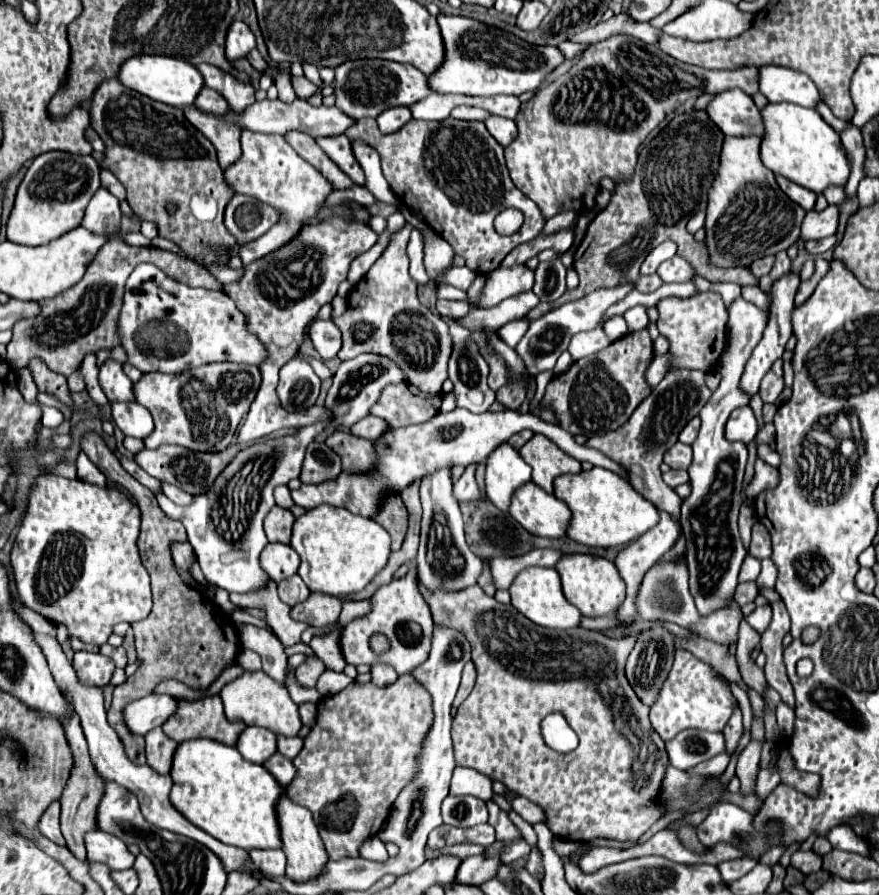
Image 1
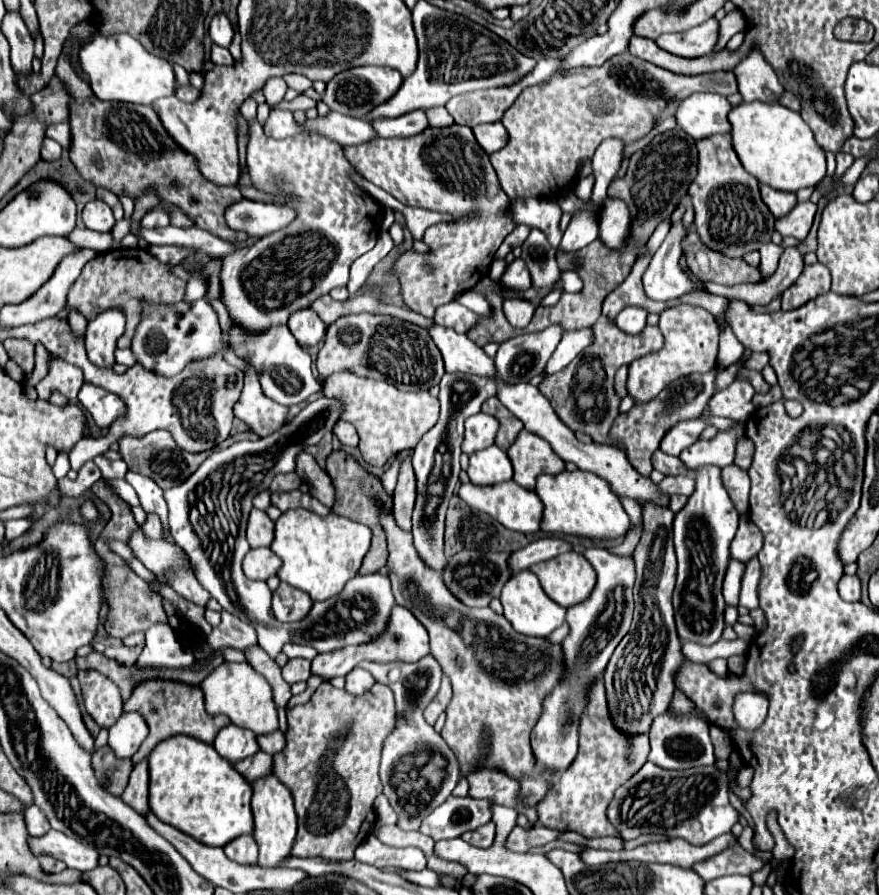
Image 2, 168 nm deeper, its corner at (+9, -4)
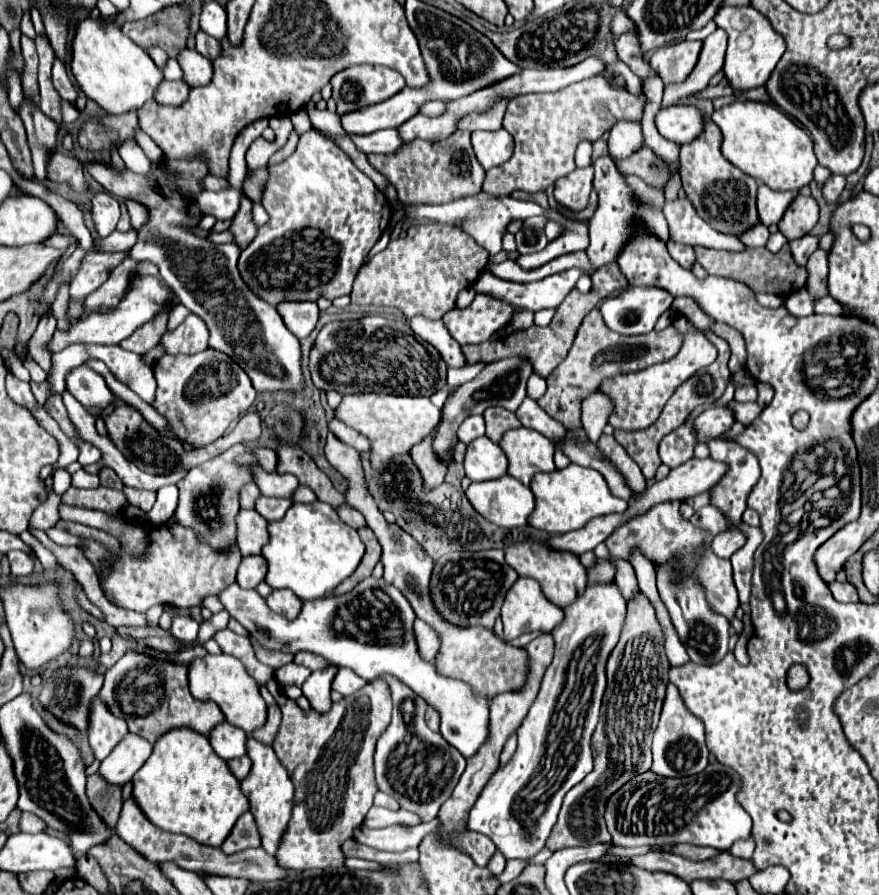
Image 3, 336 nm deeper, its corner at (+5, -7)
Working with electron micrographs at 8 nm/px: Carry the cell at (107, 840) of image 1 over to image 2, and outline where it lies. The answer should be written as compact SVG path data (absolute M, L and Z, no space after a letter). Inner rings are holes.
M49 831L41 837L29 837L29 851L39 855L51 855L53 859L63 861L69 869L77 871L91 871L97 867L97 851L83 845L81 841L75 841L67 837L61 831Z

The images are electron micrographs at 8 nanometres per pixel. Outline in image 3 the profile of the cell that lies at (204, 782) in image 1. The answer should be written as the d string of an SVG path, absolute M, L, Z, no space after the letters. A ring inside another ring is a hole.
M175 728L161 736L153 754L133 776L133 796L145 816L161 830L185 834L205 846L221 846L235 822L249 810L239 780L219 758L211 742L189 728Z

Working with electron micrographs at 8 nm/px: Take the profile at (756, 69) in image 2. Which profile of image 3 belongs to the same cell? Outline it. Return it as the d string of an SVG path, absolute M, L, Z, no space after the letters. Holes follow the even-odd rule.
M727 6L727 8L721 8L715 16L717 26L729 34L729 48L725 56L725 76L739 94L765 86L775 64L785 52L785 40L771 26L767 28L767 20L761 14L757 12L753 14L753 12L755 10L751 6L743 6L743 8Z

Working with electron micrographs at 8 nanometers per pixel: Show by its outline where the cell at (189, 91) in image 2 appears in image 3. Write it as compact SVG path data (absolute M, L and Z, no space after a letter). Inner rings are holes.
M163 80L161 86L157 88L157 102L161 104L171 104L171 106L181 106L189 98L189 86L185 82L169 82Z

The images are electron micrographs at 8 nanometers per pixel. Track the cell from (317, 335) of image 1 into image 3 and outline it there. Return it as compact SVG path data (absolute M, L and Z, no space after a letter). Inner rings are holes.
M289 302L289 304L279 304L277 312L285 320L287 328L299 338L307 338L319 320L319 308L315 302Z

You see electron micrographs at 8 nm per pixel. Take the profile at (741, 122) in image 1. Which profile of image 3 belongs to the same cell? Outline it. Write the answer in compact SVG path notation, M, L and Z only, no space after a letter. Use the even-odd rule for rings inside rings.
M671 106L655 116L657 130L677 144L689 144L705 128L705 114L695 106Z

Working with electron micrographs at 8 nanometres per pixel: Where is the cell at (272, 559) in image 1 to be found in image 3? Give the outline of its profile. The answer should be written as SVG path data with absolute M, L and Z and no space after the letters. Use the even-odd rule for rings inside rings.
M245 556L237 570L237 584L241 588L257 588L267 576L267 562L263 556Z

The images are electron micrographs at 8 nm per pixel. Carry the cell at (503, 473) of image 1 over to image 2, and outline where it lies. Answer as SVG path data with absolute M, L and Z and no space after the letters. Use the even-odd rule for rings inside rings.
M497 445L473 453L473 457L469 457L467 473L471 483L475 485L495 485L513 477L511 461L507 453L501 451Z

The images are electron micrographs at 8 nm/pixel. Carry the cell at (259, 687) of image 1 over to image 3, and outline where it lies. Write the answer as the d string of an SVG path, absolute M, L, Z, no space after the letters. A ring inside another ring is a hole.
M209 654L205 658L193 660L189 664L189 688L197 700L215 702L225 714L227 722L243 728L247 734L251 734L253 730L261 728L267 722L267 704L259 692L259 684L247 674L245 666L233 656Z

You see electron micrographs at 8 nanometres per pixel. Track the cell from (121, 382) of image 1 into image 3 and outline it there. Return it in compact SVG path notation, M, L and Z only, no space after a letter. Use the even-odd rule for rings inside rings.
M137 274L135 278L135 286L133 290L127 294L127 298L123 298L119 302L119 306L111 312L105 314L91 314L89 318L71 324L69 332L55 332L53 338L53 352L60 352L69 345L75 343L93 343L93 344L119 344L125 338L129 338L143 322L151 320L157 312L161 312L161 308L171 300L173 296L169 294L169 290L153 276L141 276Z

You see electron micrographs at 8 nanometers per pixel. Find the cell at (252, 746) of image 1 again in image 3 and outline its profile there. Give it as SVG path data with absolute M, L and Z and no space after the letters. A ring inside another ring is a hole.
M221 722L211 734L209 742L213 750L223 758L223 760L233 760L241 758L247 754L247 732L241 728L231 726L229 722Z

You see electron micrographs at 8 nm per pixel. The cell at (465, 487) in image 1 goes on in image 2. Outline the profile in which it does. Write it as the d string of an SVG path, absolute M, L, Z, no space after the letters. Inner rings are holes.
M505 481L499 485L491 485L491 487L479 487L479 485L467 483L467 485L459 487L459 497L469 507L491 515L493 519L497 519L503 527L507 527L511 531L519 531L519 533L539 531L539 523L541 523L541 515L543 515L543 503L539 501L539 497L533 491L517 485L515 481Z

